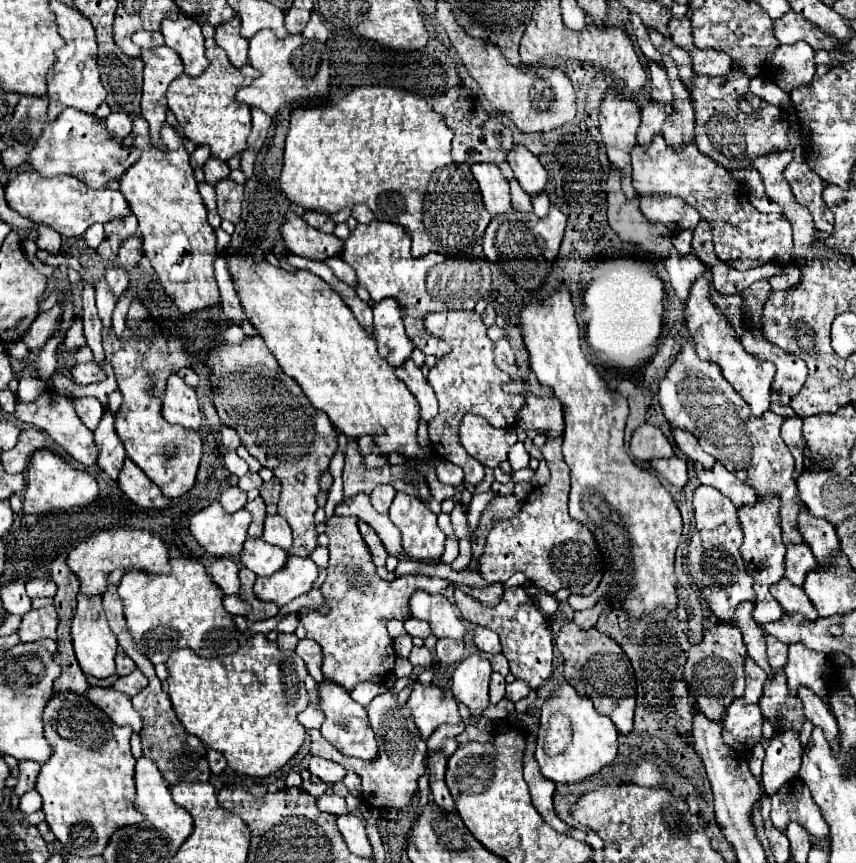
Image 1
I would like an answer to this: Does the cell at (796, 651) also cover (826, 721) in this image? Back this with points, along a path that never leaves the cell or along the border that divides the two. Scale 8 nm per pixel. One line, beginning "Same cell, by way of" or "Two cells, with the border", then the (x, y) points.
Two cells, with the border (797, 696), (799, 688), (806, 686), (809, 687), (809, 690), (814, 691), (820, 699), (826, 701)

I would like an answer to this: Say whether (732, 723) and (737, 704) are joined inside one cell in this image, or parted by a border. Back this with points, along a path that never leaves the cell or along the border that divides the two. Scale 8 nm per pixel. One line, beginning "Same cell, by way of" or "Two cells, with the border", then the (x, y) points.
Same cell, by way of (732, 714)

